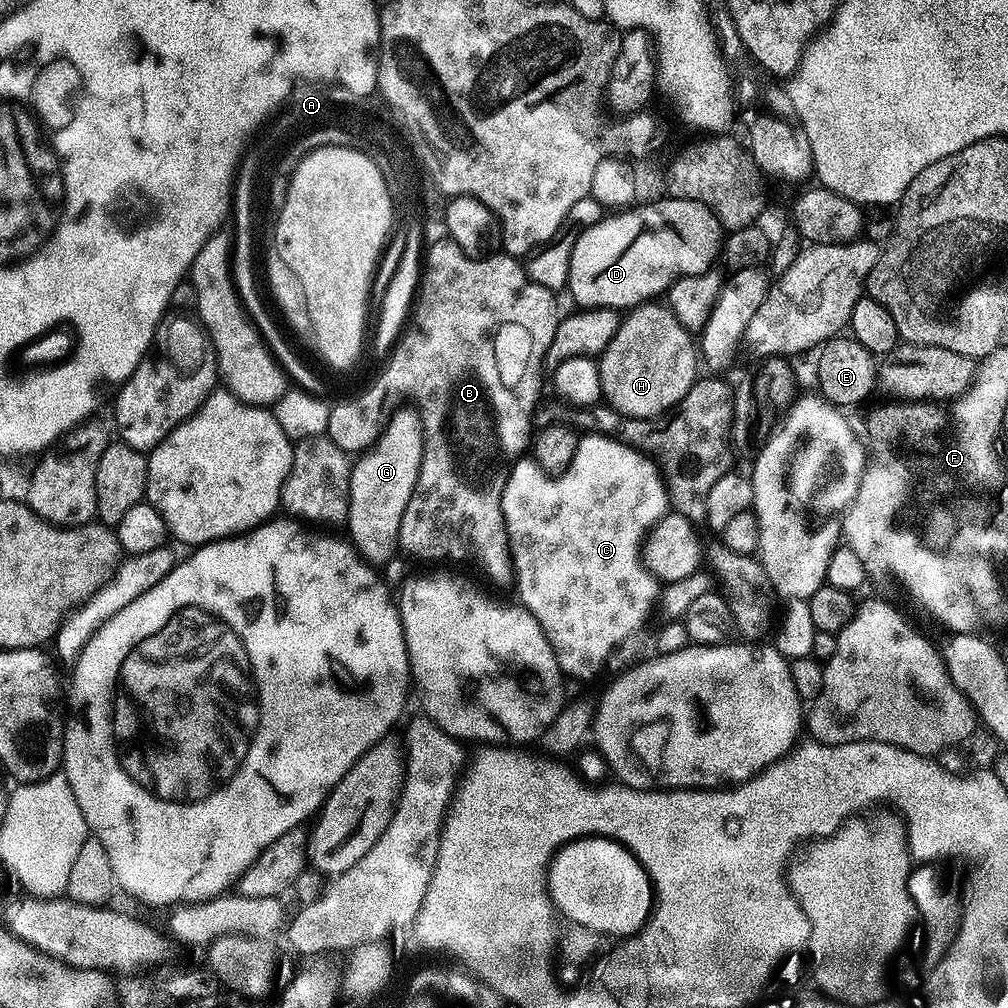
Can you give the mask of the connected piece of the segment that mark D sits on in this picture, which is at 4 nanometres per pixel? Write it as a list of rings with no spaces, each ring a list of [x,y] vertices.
[[[663,198],[649,204],[629,206],[615,214],[605,215],[594,226],[577,235],[570,254],[570,274],[567,295],[577,300],[584,310],[615,308],[631,310],[638,304],[651,301],[667,293],[669,286],[679,276],[702,273],[717,263],[722,252],[722,229],[716,215],[700,202],[682,198]]]

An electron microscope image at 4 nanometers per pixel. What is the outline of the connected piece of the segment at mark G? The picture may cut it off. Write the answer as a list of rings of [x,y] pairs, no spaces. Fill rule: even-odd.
[[[408,407],[397,408],[388,417],[379,438],[352,466],[347,535],[361,556],[370,562],[385,562],[397,555],[402,514],[406,514],[406,506],[416,493],[416,483],[420,477],[424,457],[424,419],[415,407]]]

